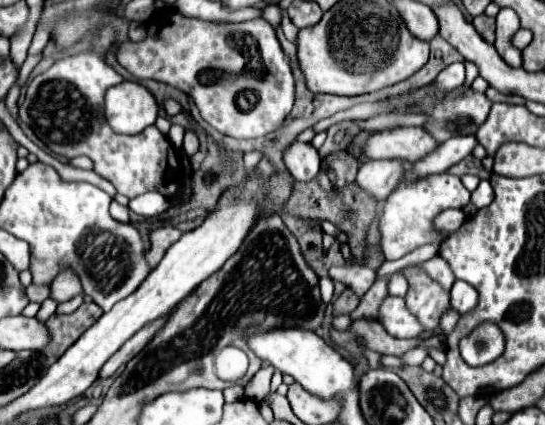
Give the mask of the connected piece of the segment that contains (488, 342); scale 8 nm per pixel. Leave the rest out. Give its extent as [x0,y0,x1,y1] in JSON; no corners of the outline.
[461,324,505,366]

